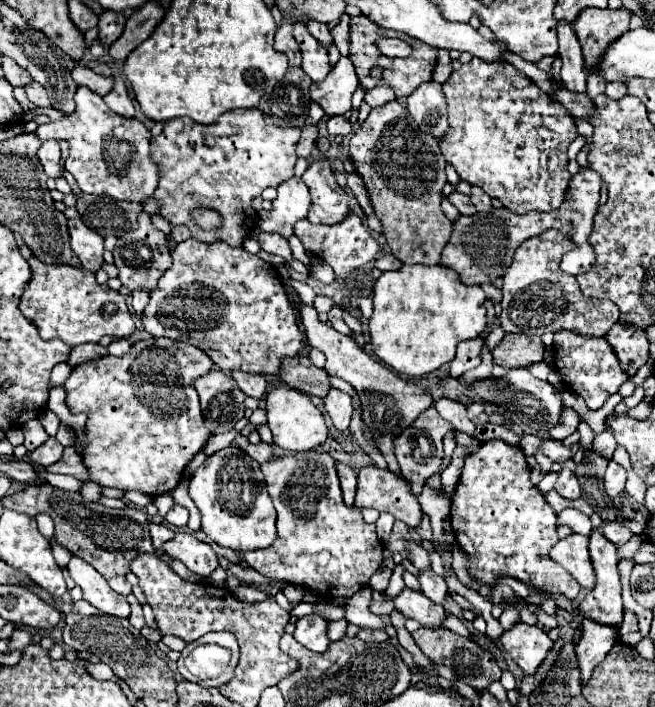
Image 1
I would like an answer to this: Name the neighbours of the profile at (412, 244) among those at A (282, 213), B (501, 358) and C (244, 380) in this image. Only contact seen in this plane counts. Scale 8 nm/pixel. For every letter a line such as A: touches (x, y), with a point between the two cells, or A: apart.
A: apart
B: apart
C: apart

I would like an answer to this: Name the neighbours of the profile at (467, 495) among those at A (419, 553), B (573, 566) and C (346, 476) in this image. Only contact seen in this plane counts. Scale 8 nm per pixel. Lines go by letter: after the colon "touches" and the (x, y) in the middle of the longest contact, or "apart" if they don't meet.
A: apart
B: touches (562, 566)
C: apart

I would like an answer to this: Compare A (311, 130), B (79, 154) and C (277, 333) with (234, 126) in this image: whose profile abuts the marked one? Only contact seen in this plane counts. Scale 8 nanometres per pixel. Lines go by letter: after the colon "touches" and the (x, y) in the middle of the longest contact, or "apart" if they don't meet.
A: touches (297, 143)
B: touches (155, 166)
C: touches (215, 241)

